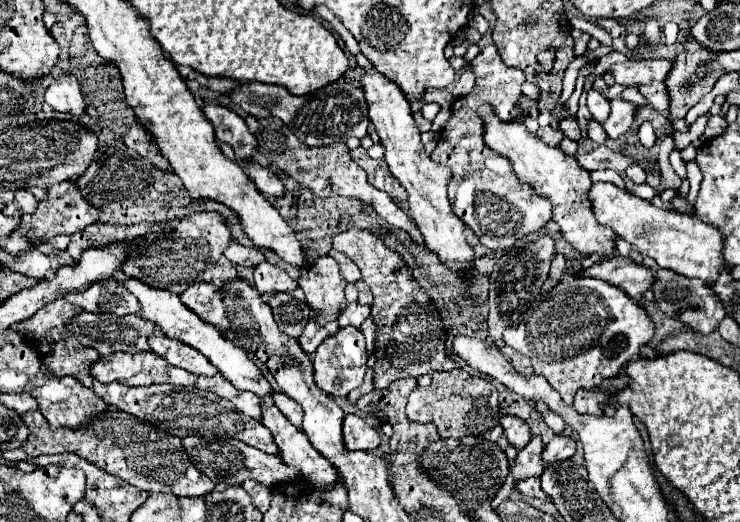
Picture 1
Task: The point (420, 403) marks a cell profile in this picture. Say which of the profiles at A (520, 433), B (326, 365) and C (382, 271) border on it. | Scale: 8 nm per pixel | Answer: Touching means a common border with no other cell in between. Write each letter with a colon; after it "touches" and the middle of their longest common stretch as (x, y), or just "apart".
A: touches (500, 423)
B: apart
C: touches (443, 370)

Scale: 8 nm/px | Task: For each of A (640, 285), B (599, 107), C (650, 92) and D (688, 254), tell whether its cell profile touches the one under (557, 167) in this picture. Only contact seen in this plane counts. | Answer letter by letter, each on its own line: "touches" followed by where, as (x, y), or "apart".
A: touches (607, 259)
B: apart
C: apart
D: touches (594, 214)

